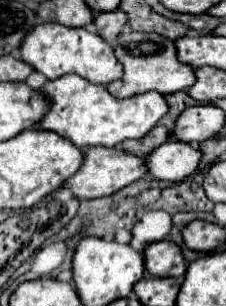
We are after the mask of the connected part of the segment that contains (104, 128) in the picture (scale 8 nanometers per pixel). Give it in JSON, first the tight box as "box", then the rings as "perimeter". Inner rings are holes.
{"box":[36,74,168,150],"perimeter":[[[64,74],[58,80],[48,80],[38,90],[50,102],[50,110],[36,124],[36,128],[56,132],[58,136],[70,140],[80,150],[88,146],[114,148],[126,138],[142,138],[168,112],[168,104],[164,96],[158,92],[146,92],[146,94],[120,100],[120,98],[114,98],[106,90],[106,86],[88,84],[88,80],[76,74]]]}

